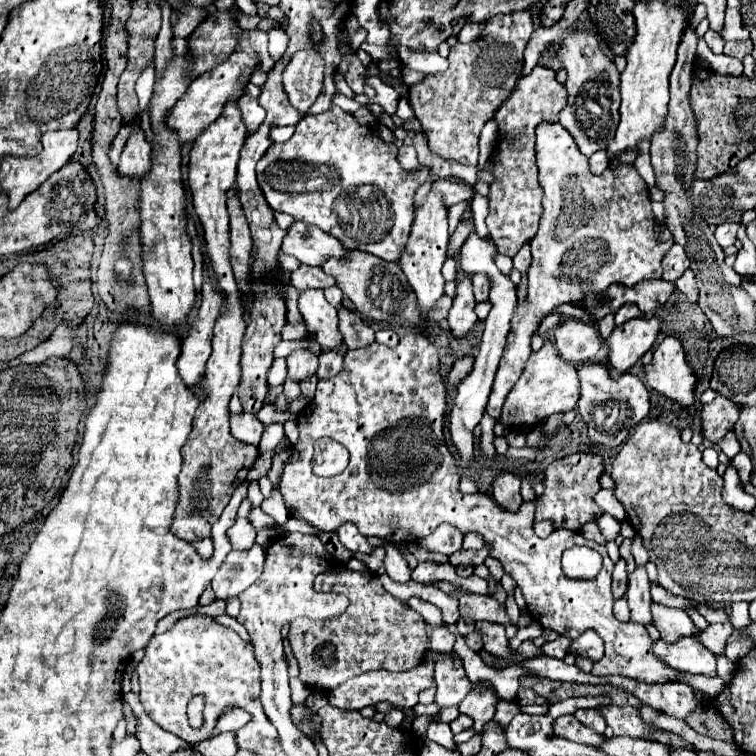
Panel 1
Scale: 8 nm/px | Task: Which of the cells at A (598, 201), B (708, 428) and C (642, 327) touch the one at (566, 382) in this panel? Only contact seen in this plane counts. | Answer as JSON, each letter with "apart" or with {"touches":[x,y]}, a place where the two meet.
{"A":{"touches":[512,386]},"B":"apart","C":"apart"}

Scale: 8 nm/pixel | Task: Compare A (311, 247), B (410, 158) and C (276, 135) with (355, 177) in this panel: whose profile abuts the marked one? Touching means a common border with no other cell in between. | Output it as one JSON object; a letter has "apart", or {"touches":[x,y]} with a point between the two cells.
{"A":{"touches":[324,232]},"B":{"touches":[402,166]},"C":{"touches":[286,139]}}

